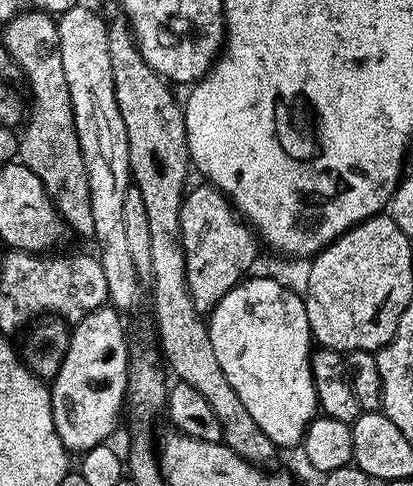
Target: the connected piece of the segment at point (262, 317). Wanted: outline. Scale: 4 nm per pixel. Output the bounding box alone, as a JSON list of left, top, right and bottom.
[207,276,318,447]

